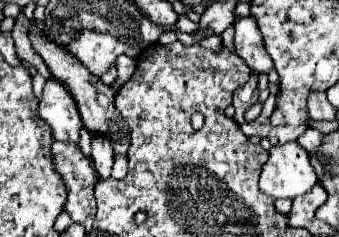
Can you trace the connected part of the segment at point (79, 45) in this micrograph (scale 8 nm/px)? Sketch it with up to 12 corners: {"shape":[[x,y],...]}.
{"shape":[[80,31],[68,51],[96,77],[120,53],[140,53],[108,33]]}

